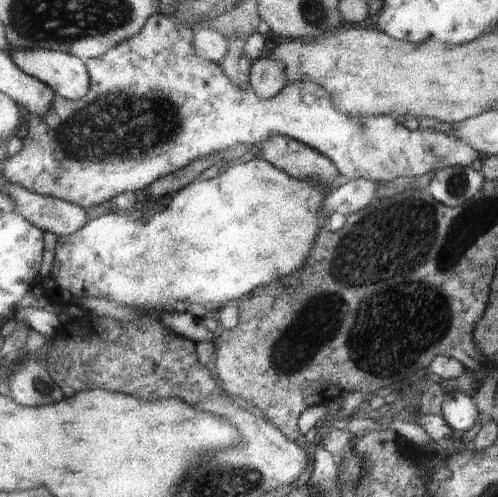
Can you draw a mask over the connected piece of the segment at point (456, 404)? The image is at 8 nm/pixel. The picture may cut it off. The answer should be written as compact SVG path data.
M447 391L441 407L443 419L460 436L474 426L479 417L473 397L460 391Z

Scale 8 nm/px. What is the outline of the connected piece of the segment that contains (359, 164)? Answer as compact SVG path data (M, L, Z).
M158 12L148 20L143 31L140 32L139 35L136 35L134 39L119 44L118 47L108 51L104 56L88 60L87 65L90 68L92 77L92 90L88 93L88 96L79 101L67 99L63 96L57 96L55 98L54 107L52 107L51 111L48 111L46 115L30 112L30 128L25 139L25 147L22 149L22 152L19 152L17 155L10 155L2 163L1 171L8 175L8 178L13 183L21 184L22 186L29 188L31 191L49 197L58 197L65 201L79 204L84 208L90 208L90 206L106 204L108 200L112 200L112 198L116 198L116 196L120 196L120 194L124 194L124 192L135 193L136 191L151 187L155 182L158 182L165 176L177 173L188 165L192 166L192 164L197 161L210 159L211 156L219 155L222 151L230 151L232 146L236 143L246 143L250 147L260 146L274 134L292 137L294 140L299 140L302 144L320 151L324 156L330 158L336 165L340 178L348 181L364 178L385 183L386 181L393 181L400 177L408 178L412 176L424 176L426 172L445 169L446 167L453 167L456 165L462 165L463 167L471 166L472 162L474 162L477 157L480 157L476 152L476 149L473 149L468 143L461 141L458 137L454 136L453 133L422 131L418 129L410 132L410 130L406 130L404 126L396 124L392 118L388 118L388 115L367 117L360 115L348 116L335 108L334 101L331 100L331 95L327 89L310 81L288 82L278 94L267 99L255 93L249 82L244 83L238 88L235 81L233 81L232 77L226 72L223 63L208 60L196 52L196 48L192 45L194 44L195 31L196 30L192 27L191 23L186 21L181 22L172 16L170 17Z

